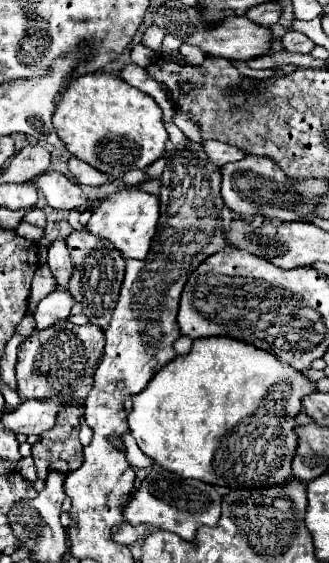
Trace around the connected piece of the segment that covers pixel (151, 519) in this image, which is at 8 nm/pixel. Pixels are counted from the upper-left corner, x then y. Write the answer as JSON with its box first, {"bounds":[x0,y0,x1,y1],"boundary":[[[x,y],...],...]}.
{"bounds":[124,470,222,542],"boundary":[[[158,470],[158,494],[156,494],[156,478],[148,476],[142,480],[140,488],[132,494],[130,502],[126,504],[124,516],[126,522],[132,526],[150,524],[160,530],[168,530],[184,538],[186,542],[194,542],[196,530],[200,526],[216,526],[220,518],[220,504],[222,496],[218,490],[206,482],[194,478],[182,478],[168,470]]]}

